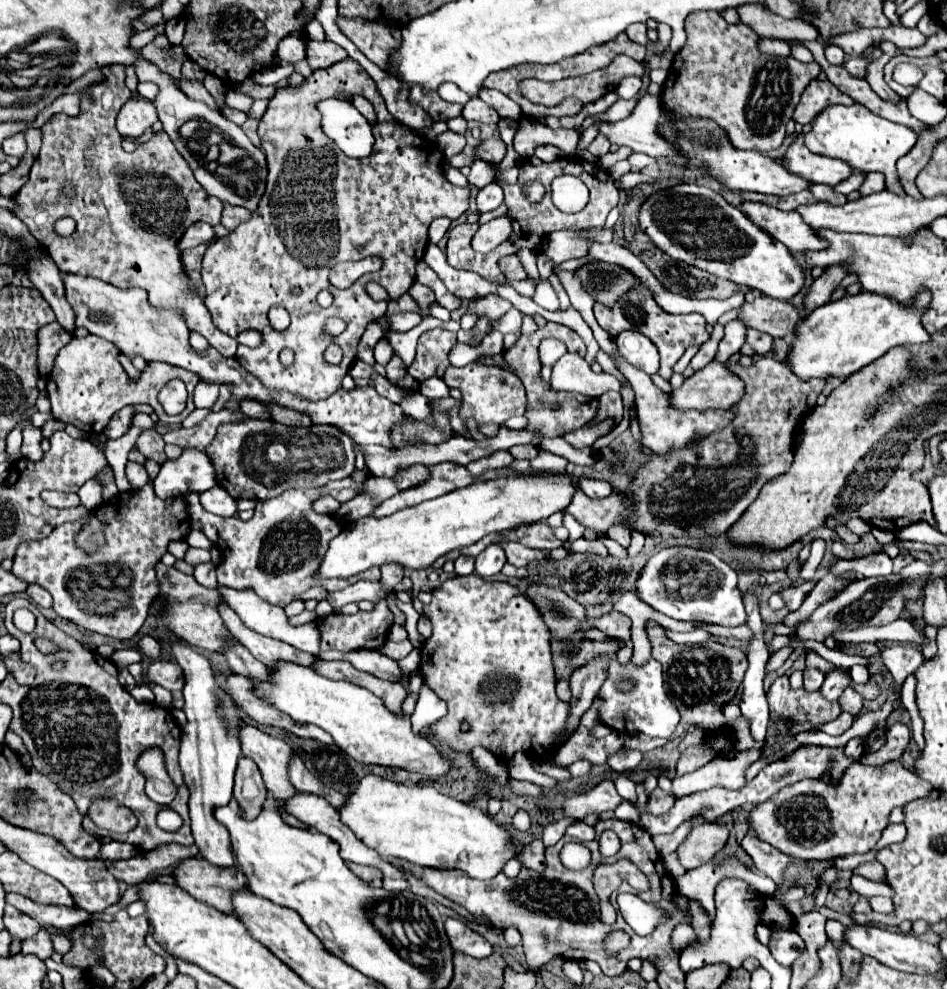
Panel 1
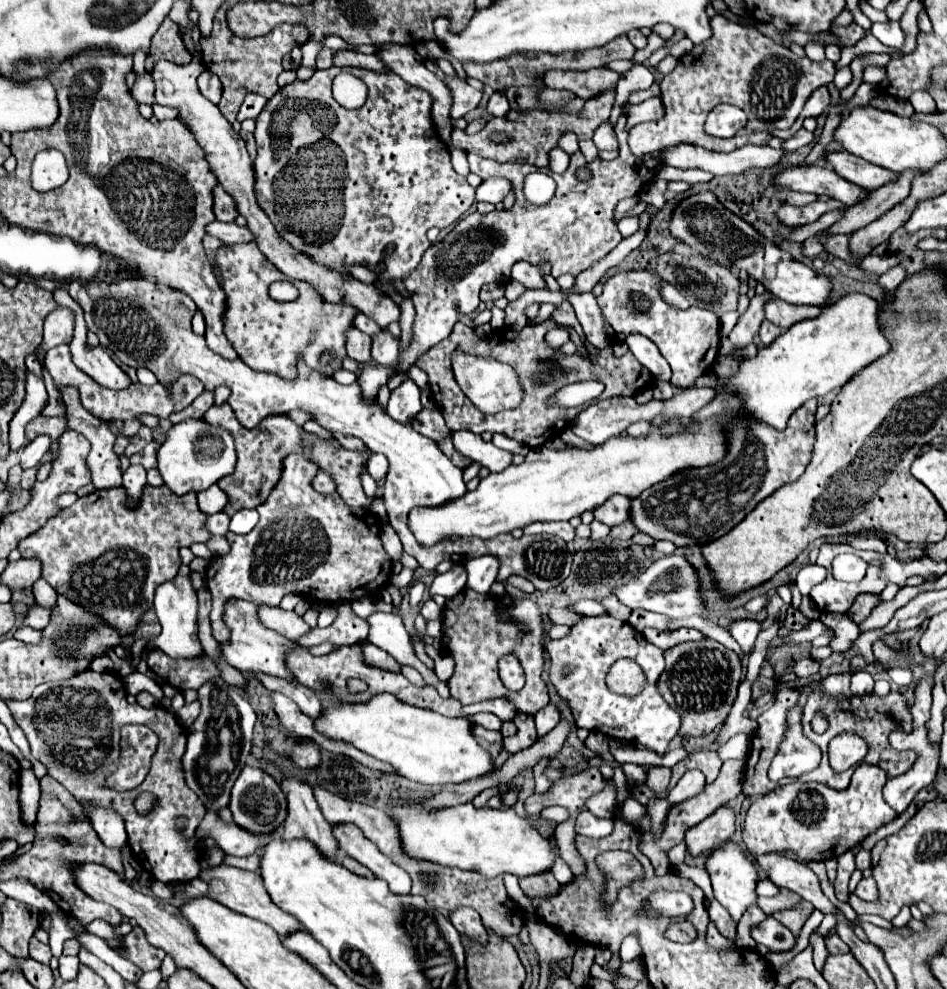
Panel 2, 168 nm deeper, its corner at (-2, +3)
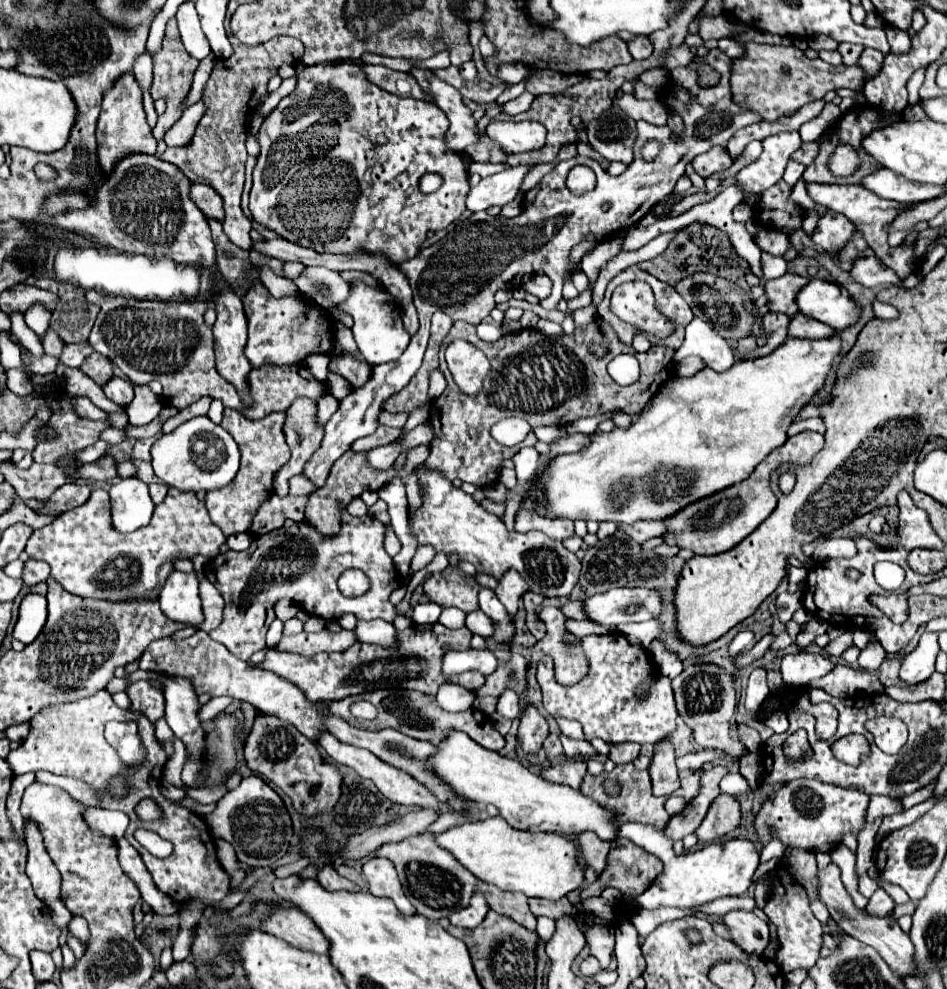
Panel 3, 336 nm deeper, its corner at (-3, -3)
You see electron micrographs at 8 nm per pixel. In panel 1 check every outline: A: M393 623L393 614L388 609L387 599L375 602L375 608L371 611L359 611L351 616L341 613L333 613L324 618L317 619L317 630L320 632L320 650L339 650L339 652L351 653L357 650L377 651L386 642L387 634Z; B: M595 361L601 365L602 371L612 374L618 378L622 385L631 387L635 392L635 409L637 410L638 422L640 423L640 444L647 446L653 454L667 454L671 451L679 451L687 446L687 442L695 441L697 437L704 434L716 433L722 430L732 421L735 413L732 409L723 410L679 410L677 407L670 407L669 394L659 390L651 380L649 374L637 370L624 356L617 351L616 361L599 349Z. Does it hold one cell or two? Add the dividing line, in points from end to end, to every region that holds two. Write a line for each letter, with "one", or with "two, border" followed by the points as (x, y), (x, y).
A: one
B: two, border (614, 362), (615, 367), (630, 386)

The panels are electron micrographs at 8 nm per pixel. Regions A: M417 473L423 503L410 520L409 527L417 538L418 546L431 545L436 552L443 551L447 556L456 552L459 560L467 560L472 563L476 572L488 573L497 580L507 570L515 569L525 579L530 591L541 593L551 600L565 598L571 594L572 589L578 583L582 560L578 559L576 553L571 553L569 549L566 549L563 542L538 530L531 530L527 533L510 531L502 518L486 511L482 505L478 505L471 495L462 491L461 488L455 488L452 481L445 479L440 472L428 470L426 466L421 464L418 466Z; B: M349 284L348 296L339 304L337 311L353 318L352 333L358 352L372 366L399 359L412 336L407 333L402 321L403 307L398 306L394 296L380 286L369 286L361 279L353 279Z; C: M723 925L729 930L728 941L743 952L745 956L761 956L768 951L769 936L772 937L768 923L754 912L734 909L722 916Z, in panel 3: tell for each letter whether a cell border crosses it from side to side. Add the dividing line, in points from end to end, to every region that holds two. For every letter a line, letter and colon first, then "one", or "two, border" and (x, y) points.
A: one
B: one
C: one

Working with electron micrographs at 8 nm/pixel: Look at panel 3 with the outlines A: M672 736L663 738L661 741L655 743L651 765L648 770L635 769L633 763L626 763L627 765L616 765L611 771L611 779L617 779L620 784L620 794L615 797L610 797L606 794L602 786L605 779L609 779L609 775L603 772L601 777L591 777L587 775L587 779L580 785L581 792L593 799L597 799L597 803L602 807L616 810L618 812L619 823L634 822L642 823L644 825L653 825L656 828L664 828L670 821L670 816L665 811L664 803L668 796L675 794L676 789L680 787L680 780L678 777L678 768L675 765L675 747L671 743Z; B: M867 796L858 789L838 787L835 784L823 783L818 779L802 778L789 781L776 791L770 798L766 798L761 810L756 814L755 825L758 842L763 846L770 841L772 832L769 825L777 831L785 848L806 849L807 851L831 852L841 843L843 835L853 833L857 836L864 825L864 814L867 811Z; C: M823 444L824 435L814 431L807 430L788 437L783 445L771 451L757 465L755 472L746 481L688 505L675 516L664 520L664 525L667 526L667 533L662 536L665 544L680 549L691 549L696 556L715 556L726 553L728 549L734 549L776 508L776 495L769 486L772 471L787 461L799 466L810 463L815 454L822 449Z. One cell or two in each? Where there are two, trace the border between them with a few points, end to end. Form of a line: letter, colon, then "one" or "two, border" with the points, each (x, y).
A: two, border (648, 769), (651, 790), (656, 795), (667, 796)
B: one
C: one

